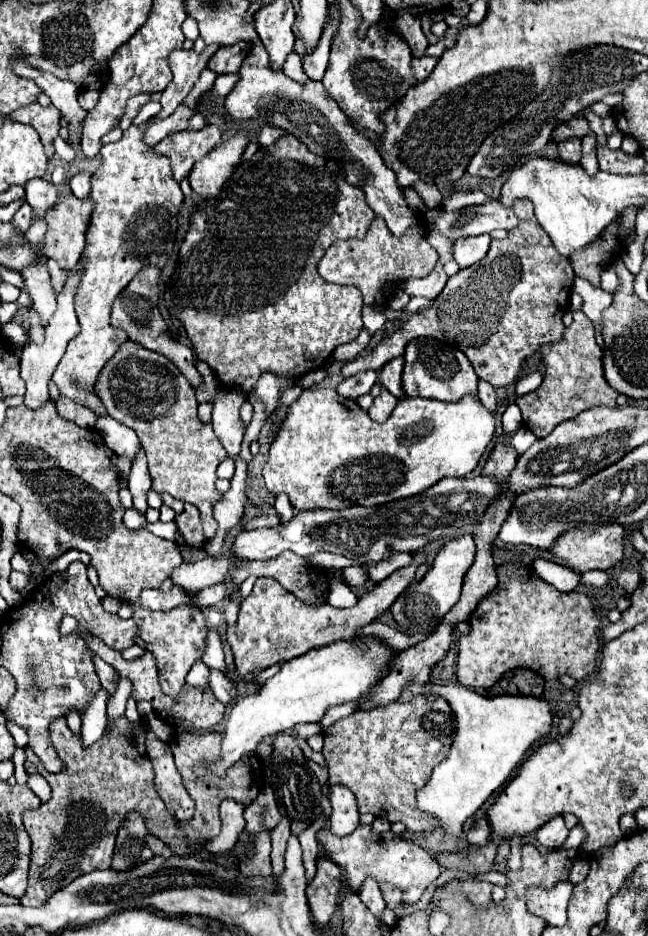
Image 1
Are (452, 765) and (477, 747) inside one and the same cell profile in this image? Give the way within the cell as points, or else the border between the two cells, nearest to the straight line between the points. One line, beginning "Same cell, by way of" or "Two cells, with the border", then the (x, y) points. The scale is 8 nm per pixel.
Same cell, by way of (464, 757)

